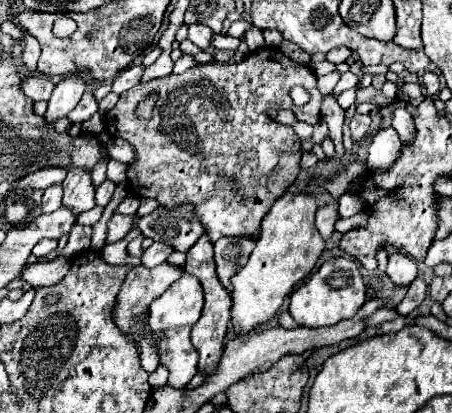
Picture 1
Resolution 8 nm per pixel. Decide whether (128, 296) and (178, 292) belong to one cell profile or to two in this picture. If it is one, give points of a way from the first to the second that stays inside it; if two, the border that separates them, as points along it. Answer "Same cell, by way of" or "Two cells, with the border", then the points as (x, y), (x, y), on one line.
Two cells, with the border (157, 334), (149, 325), (149, 307), (185, 271)

